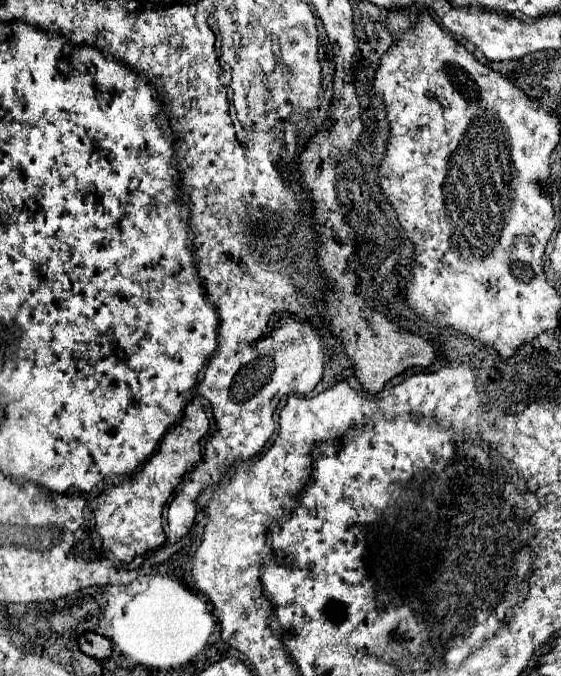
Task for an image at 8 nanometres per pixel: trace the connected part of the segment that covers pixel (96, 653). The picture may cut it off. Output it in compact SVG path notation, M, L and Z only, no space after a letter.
M84 633L78 637L78 647L82 653L94 659L108 659L112 653L112 645L106 637L98 633Z

